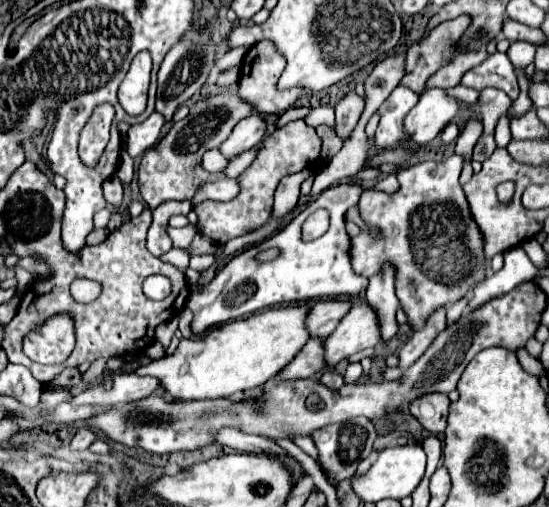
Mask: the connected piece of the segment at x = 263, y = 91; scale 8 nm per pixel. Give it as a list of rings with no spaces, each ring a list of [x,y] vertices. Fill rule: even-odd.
[[[260,41],[246,53],[242,67],[240,67],[240,95],[244,95],[244,99],[250,99],[258,113],[282,115],[286,109],[290,109],[306,93],[304,87],[292,87],[286,91],[280,91],[276,87],[280,75],[284,73],[284,67],[286,67],[284,55],[270,41]]]

